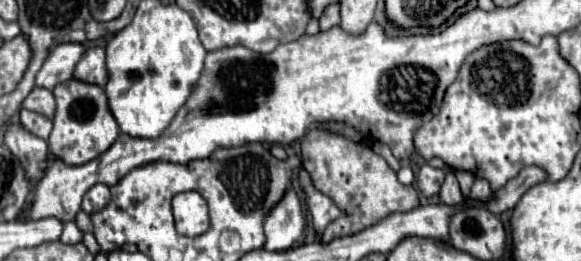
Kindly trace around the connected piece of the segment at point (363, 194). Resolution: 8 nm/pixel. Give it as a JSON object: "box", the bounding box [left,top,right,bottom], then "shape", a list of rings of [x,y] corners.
{"box":[301,130,419,242],"shape":[[[309,130],[301,142],[301,160],[315,190],[333,198],[339,210],[345,212],[345,216],[339,216],[323,230],[323,242],[361,232],[393,212],[409,212],[419,206],[417,190],[413,186],[403,186],[381,156],[377,156],[369,146],[351,142],[339,134]]]}

